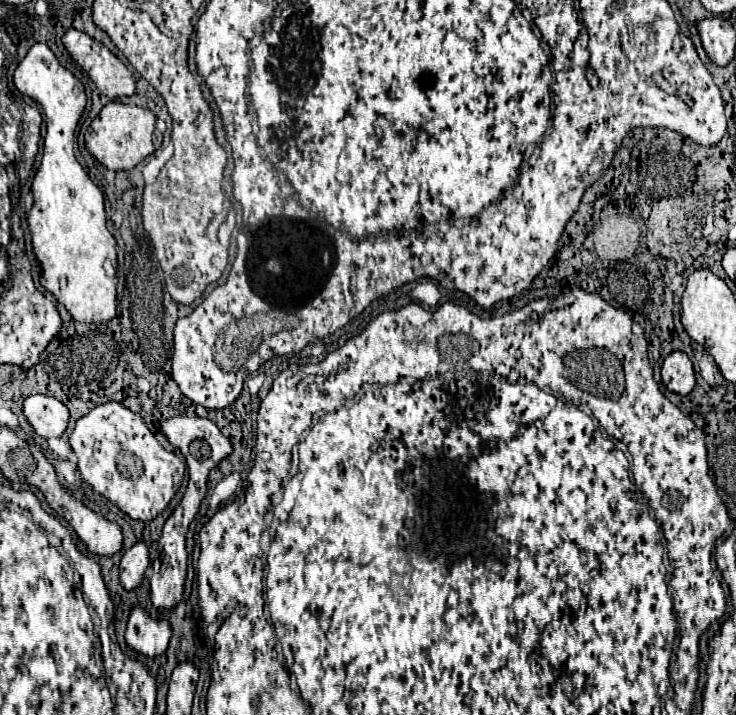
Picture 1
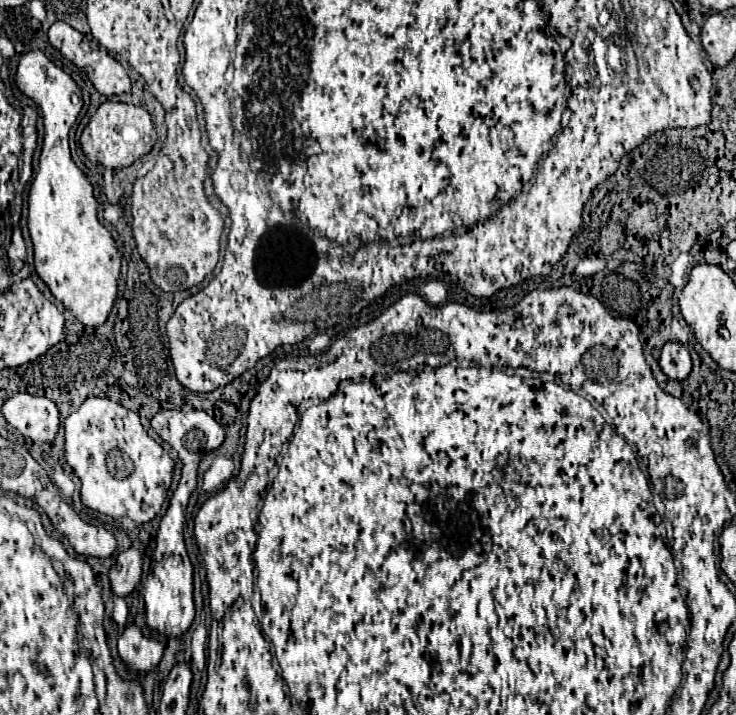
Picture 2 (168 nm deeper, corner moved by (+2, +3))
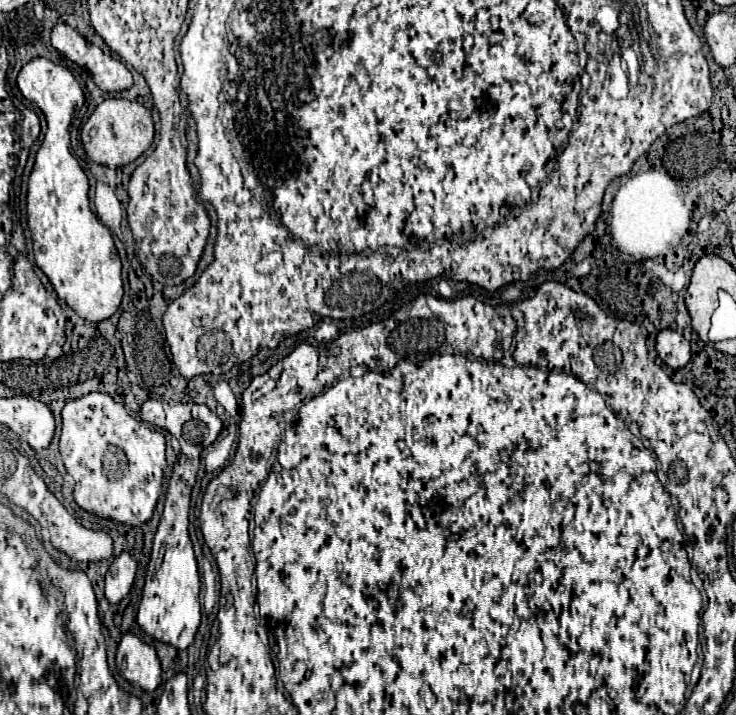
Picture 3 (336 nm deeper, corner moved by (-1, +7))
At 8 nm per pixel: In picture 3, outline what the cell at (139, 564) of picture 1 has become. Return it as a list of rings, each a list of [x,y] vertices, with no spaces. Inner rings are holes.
[[[122,552],[120,556],[114,558],[114,562],[106,572],[106,600],[110,604],[118,604],[130,592],[136,568],[138,564],[128,552]]]

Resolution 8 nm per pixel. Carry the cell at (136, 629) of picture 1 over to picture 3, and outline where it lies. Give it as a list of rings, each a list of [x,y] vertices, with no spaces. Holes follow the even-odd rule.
[[[130,632],[124,634],[118,644],[116,666],[124,680],[146,692],[154,692],[162,680],[156,650]]]

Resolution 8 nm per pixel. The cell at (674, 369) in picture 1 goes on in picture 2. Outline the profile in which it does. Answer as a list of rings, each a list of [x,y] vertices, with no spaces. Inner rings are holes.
[[[667,342],[661,350],[659,366],[669,380],[685,380],[691,374],[691,356],[679,342]]]

